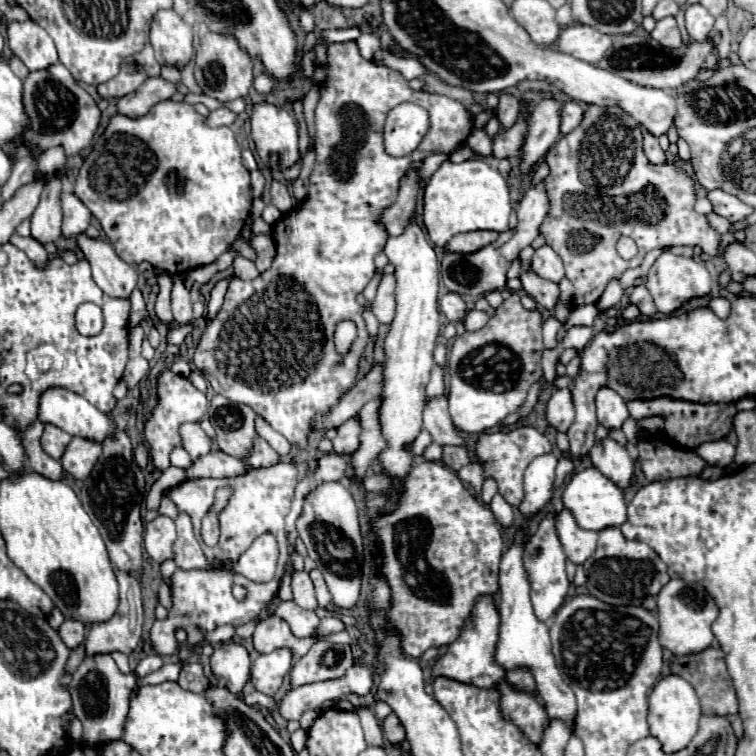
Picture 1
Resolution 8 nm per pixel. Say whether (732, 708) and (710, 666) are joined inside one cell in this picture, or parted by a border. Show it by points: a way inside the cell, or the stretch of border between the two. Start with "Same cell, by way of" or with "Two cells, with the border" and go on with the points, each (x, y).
Same cell, by way of (716, 688)

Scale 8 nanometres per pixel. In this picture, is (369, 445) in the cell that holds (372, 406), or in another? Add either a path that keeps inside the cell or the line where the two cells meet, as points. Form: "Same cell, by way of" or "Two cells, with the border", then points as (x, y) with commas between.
Same cell, by way of (373, 426)

